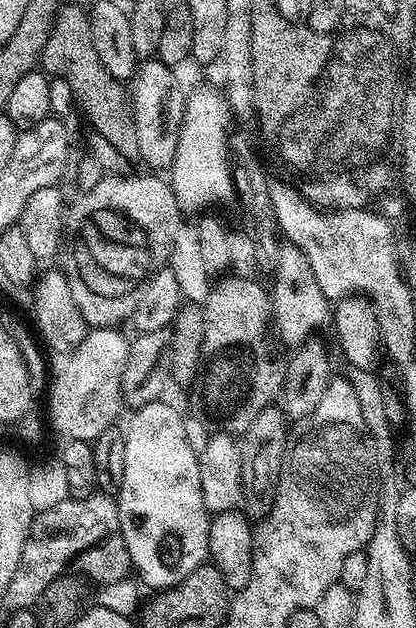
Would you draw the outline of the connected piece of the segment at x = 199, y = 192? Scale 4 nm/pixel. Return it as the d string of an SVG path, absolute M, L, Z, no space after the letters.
M202 86L199 90L189 91L184 120L178 133L176 156L168 167L168 181L183 211L202 210L205 206L214 206L229 198L231 201L235 197L230 122L230 106L221 89Z

